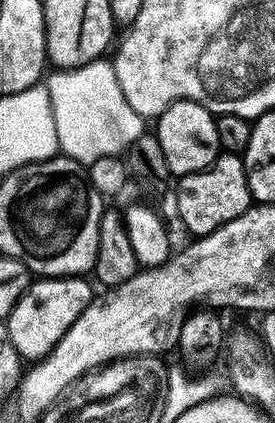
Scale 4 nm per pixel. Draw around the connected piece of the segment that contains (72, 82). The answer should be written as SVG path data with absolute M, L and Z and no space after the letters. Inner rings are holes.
M99 58L73 71L56 69L46 79L60 151L85 165L98 161L98 157L123 156L124 150L129 150L146 131L144 116L130 109L130 101L126 101L118 85L115 66L104 62Z

